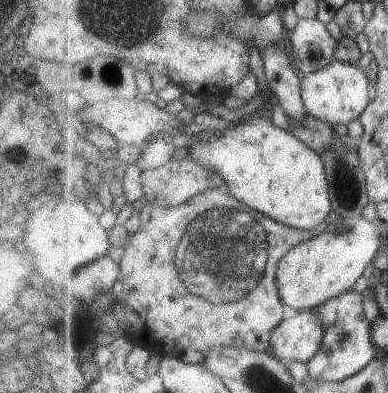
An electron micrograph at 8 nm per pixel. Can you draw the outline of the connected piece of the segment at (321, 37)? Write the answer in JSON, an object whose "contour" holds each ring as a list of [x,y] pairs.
{"contour":[[[299,19],[290,33],[294,65],[302,75],[317,71],[336,59],[338,40],[319,19]]]}

